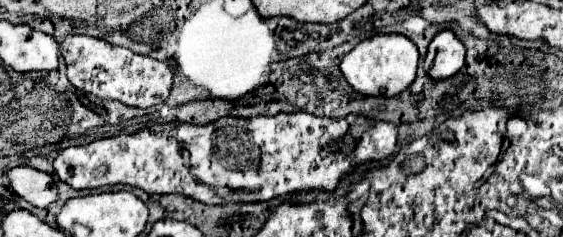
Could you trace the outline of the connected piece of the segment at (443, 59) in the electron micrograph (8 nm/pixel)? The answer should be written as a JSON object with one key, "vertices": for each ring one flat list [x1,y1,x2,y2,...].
{"vertices":[[446,28,432,38,424,58,424,70,434,80,450,78,464,66,464,54,464,44,456,38,452,30]]}

